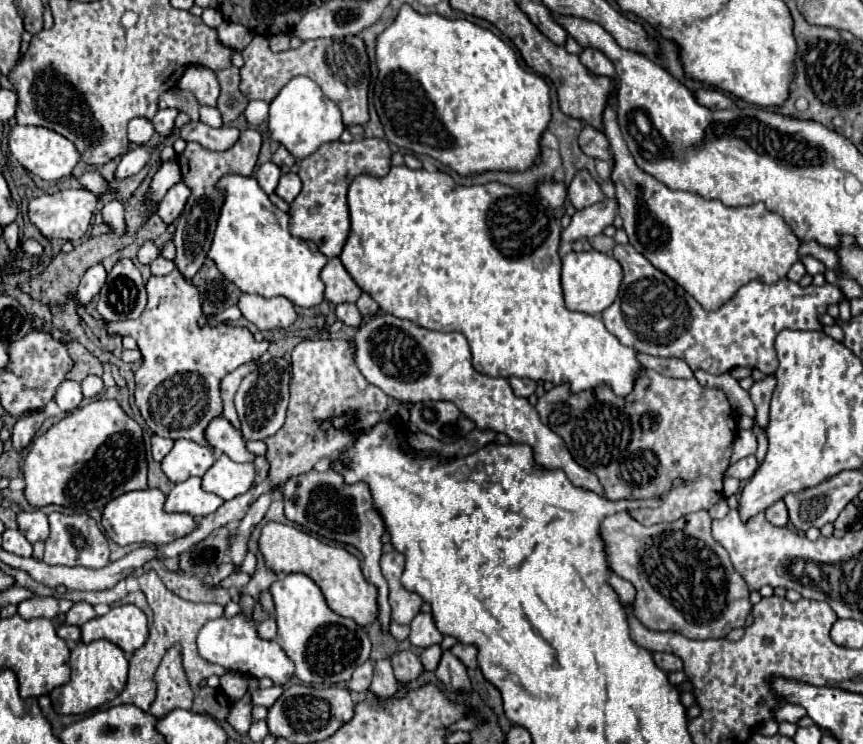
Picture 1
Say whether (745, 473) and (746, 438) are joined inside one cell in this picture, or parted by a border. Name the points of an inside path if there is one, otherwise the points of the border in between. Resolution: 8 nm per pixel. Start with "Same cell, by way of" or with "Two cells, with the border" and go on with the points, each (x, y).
Two cells, with the border (731, 464), (736, 463), (736, 461), (739, 461), (744, 457), (748, 457), (748, 455), (755, 454)

